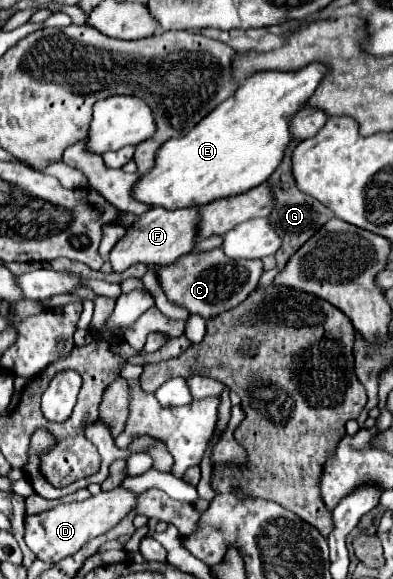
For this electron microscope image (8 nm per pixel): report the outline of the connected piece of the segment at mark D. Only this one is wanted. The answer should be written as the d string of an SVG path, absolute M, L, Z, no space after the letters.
M116 487L112 491L102 491L82 503L58 505L38 515L26 515L24 517L24 541L38 559L56 563L68 555L74 555L90 539L112 529L122 517L128 515L128 511L136 505L136 499L138 499L136 493Z

